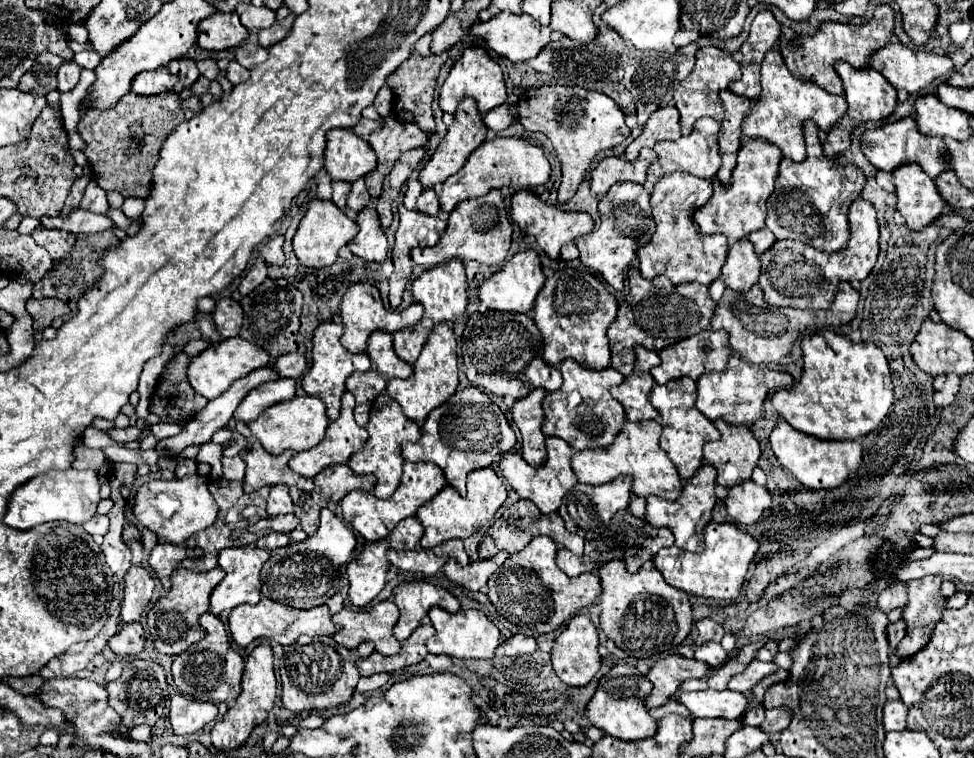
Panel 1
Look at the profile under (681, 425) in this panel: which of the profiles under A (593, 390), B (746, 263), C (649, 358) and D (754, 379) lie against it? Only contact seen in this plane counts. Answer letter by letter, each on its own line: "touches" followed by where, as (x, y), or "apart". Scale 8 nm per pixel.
A: apart
B: apart
C: touches (652, 403)
D: touches (698, 408)

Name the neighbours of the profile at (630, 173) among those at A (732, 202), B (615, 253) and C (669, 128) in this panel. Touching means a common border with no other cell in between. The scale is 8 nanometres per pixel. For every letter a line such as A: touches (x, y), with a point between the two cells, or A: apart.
A: apart
B: touches (622, 183)
C: touches (637, 156)

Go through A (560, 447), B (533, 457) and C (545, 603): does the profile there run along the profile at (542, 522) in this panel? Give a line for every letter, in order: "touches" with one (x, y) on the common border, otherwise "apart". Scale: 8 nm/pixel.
A: touches (538, 507)
B: apart
C: touches (533, 538)

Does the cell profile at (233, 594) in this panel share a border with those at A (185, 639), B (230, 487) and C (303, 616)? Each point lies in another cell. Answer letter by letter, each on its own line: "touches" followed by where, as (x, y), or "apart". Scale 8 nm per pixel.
A: touches (216, 585)
B: touches (232, 547)
C: touches (247, 603)

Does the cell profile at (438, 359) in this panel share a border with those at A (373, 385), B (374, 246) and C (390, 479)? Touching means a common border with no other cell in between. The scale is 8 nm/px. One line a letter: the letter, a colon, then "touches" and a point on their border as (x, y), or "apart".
A: touches (401, 378)
B: apart
C: touches (401, 408)

